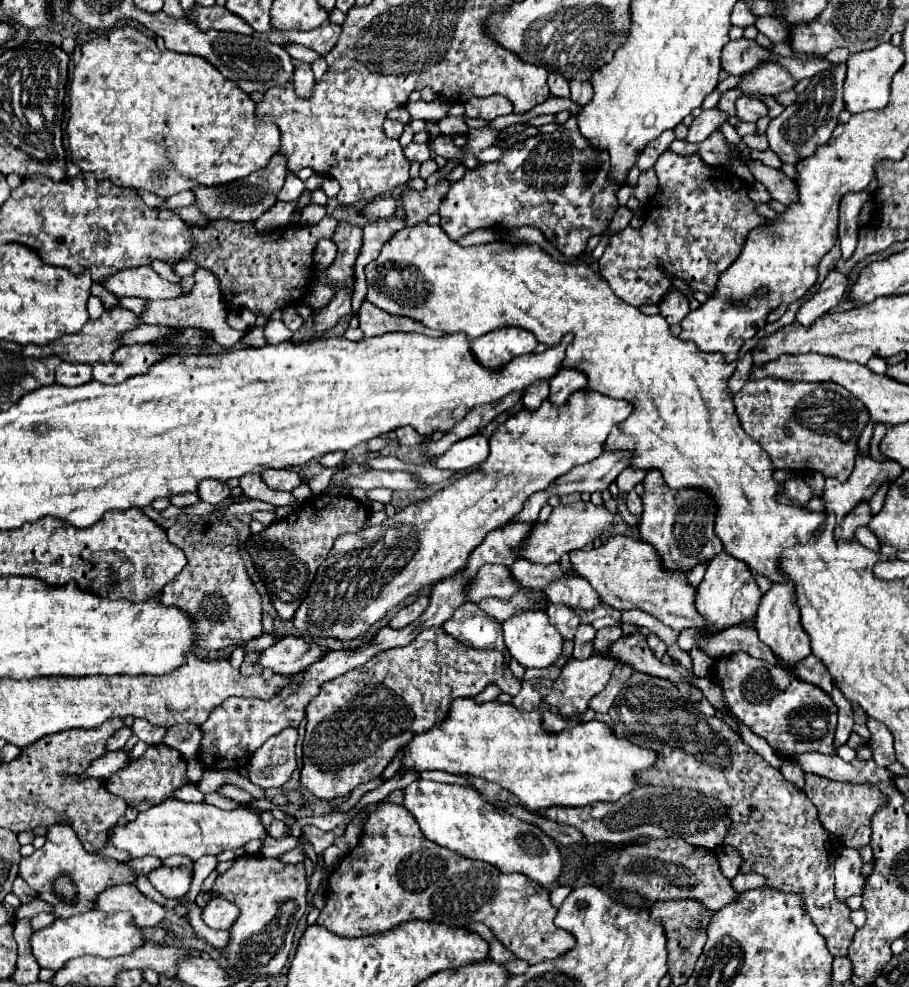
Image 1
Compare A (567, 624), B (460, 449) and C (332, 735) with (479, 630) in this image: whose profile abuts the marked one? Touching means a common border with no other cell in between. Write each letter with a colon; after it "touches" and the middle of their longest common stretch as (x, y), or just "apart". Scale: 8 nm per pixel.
A: apart
B: apart
C: touches (467, 644)

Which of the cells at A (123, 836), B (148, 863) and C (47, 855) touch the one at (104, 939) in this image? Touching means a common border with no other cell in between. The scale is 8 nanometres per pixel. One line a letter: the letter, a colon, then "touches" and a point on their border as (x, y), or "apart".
A: apart
B: apart
C: touches (75, 914)

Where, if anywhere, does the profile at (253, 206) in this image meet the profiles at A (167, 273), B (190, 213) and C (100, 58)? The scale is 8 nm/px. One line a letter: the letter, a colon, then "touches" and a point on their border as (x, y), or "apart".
A: apart
B: touches (203, 211)
C: touches (237, 179)

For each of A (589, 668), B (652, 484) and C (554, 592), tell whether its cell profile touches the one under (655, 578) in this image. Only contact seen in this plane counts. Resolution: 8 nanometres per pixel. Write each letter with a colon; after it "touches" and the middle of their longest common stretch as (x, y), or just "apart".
A: apart
B: touches (659, 558)
C: touches (591, 586)

